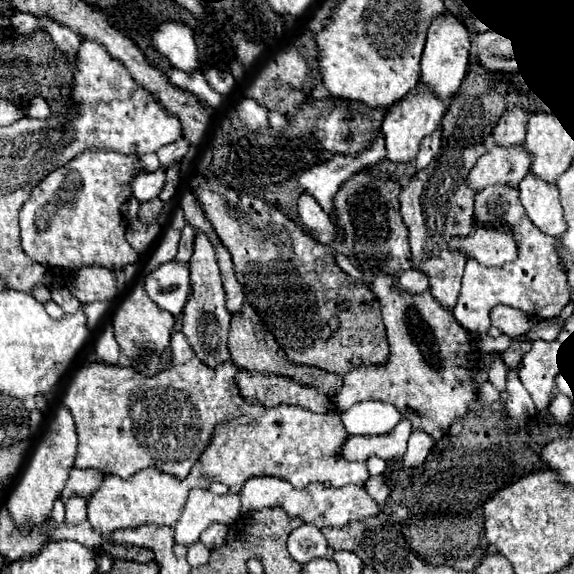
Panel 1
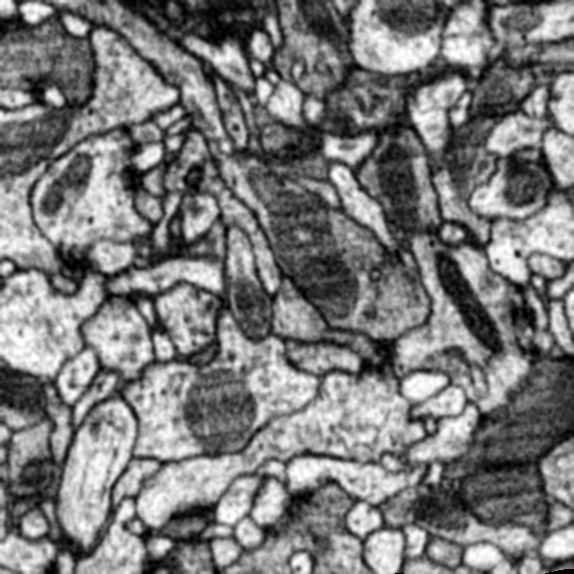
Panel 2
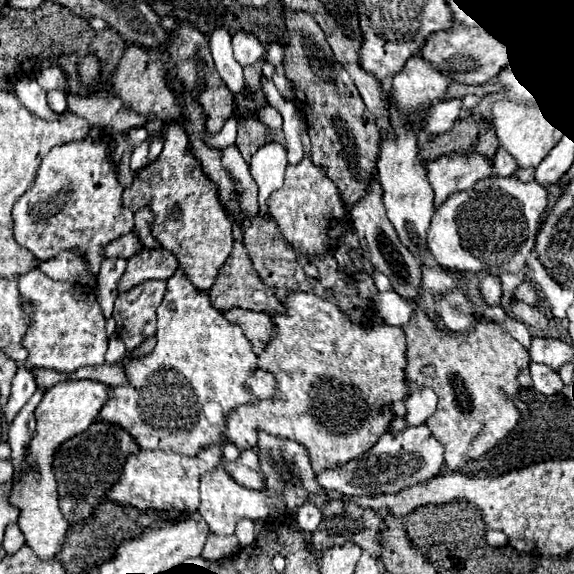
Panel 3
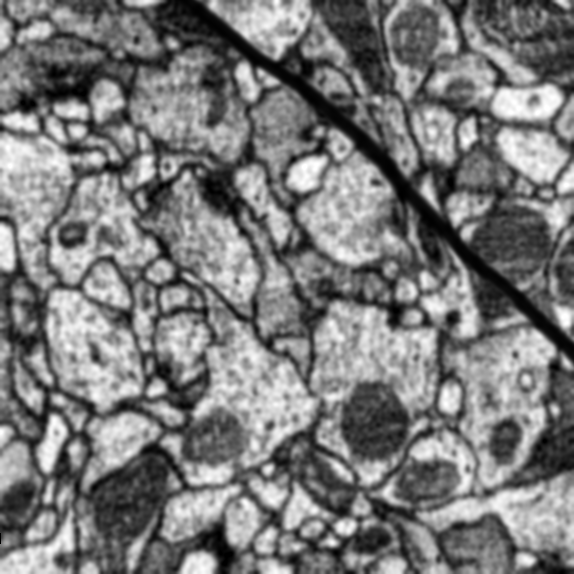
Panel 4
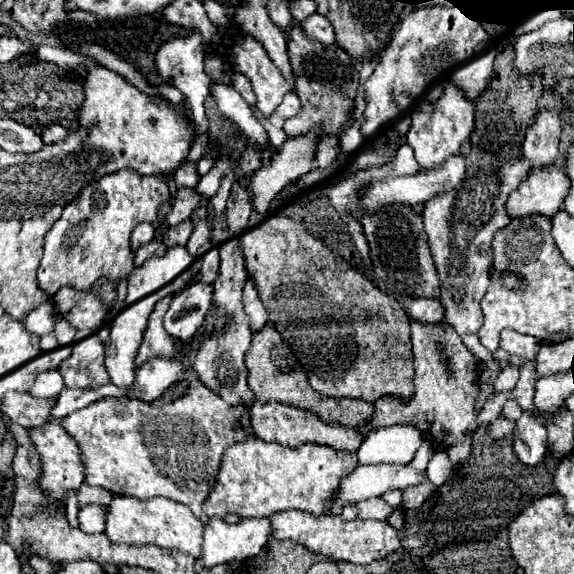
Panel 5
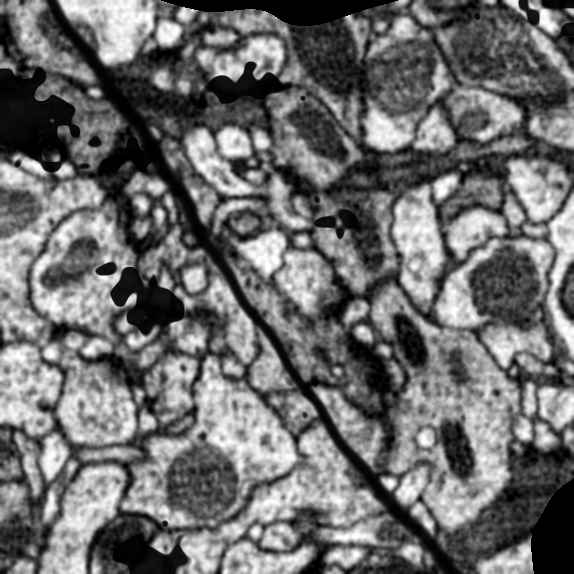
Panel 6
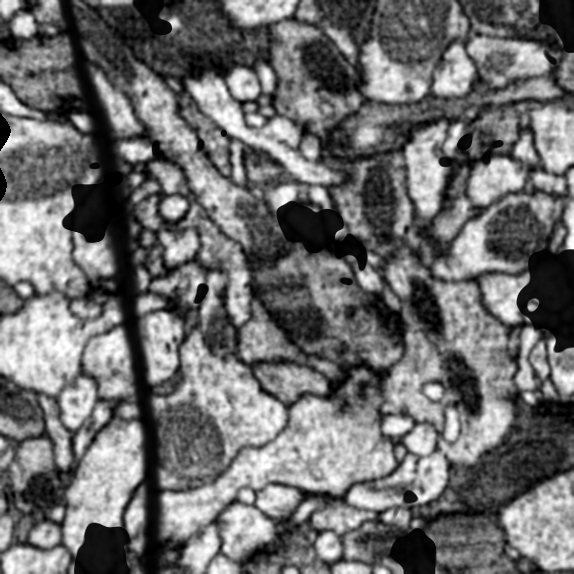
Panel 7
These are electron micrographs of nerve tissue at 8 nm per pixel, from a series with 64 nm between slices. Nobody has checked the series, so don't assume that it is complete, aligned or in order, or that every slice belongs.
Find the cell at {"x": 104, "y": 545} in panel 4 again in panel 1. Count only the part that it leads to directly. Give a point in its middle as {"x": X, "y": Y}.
{"x": 81, "y": 482}

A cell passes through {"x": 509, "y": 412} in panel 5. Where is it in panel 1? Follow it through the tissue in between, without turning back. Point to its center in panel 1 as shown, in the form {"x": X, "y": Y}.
{"x": 498, "y": 377}

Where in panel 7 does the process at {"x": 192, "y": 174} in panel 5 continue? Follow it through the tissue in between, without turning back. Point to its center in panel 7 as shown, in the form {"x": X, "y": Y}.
{"x": 140, "y": 151}

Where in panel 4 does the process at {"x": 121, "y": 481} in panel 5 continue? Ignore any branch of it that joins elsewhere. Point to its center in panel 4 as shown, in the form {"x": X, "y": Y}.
{"x": 255, "y": 404}

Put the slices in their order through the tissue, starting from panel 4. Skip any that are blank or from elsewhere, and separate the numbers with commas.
4, 3, 6, 7, 2, 1, 5

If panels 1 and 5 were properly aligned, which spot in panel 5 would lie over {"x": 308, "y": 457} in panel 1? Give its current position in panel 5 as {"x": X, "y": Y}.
{"x": 327, "y": 490}

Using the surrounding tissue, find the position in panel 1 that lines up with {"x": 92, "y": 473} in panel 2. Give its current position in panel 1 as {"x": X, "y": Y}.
{"x": 35, "y": 474}

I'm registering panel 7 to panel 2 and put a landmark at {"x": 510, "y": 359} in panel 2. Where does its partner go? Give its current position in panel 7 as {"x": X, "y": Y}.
{"x": 481, "y": 404}

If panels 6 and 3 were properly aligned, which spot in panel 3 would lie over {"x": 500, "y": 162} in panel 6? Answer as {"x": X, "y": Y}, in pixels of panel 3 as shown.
{"x": 499, "y": 104}

